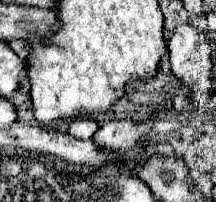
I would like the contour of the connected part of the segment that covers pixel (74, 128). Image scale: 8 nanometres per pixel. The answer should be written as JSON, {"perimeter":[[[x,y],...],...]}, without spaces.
{"perimeter":[[[84,117],[84,119],[72,121],[70,127],[68,127],[68,133],[70,133],[72,137],[78,137],[78,139],[92,139],[96,129],[98,129],[98,125],[96,125],[94,121],[90,121],[88,117]]]}

